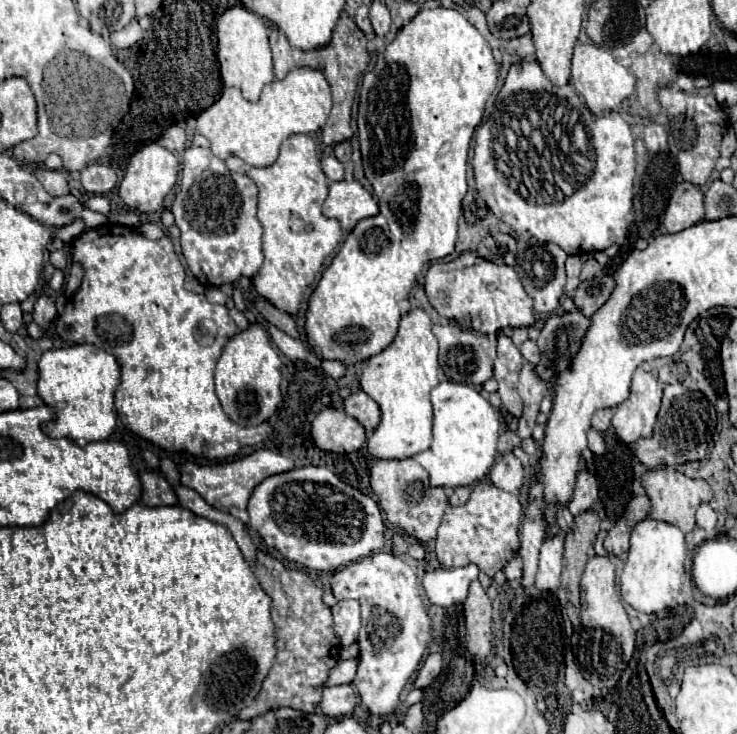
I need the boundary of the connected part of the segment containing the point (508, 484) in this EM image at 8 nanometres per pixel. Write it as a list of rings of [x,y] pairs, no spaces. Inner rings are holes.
[[[513,453],[499,457],[491,469],[491,481],[499,489],[505,489],[509,493],[519,493],[525,481],[525,471],[521,461]]]

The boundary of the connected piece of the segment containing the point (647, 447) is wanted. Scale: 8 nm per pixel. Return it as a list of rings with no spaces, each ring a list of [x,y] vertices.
[[[681,383],[665,385],[663,389],[663,401],[661,411],[653,429],[653,435],[649,439],[641,439],[635,443],[635,455],[639,461],[653,469],[659,465],[677,465],[687,461],[699,461],[707,453],[707,423],[701,419],[699,409],[707,409],[707,399],[699,391],[691,391],[683,387]]]

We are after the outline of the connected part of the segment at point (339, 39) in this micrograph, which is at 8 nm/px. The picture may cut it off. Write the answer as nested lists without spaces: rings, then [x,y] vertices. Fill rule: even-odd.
[[[347,11],[341,13],[341,17],[333,29],[333,37],[331,37],[329,45],[325,45],[321,49],[301,51],[297,47],[289,45],[285,33],[281,33],[281,29],[277,29],[277,27],[271,29],[269,43],[271,43],[271,51],[273,51],[273,65],[275,65],[277,79],[283,79],[293,67],[315,67],[315,69],[327,71],[327,81],[329,81],[331,91],[333,91],[333,121],[327,121],[325,127],[321,129],[323,143],[333,145],[333,143],[341,143],[345,139],[351,139],[351,135],[353,135],[353,129],[351,129],[353,97],[357,91],[357,81],[361,79],[363,71],[369,65],[369,53],[365,49],[365,45],[367,45],[365,33],[361,33],[361,29],[357,29],[355,21],[347,15]]]

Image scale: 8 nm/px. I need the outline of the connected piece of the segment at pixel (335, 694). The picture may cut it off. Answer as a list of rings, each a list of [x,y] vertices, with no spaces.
[[[351,683],[347,685],[335,685],[323,689],[321,699],[321,711],[329,717],[345,717],[351,715],[357,705],[357,693]]]

